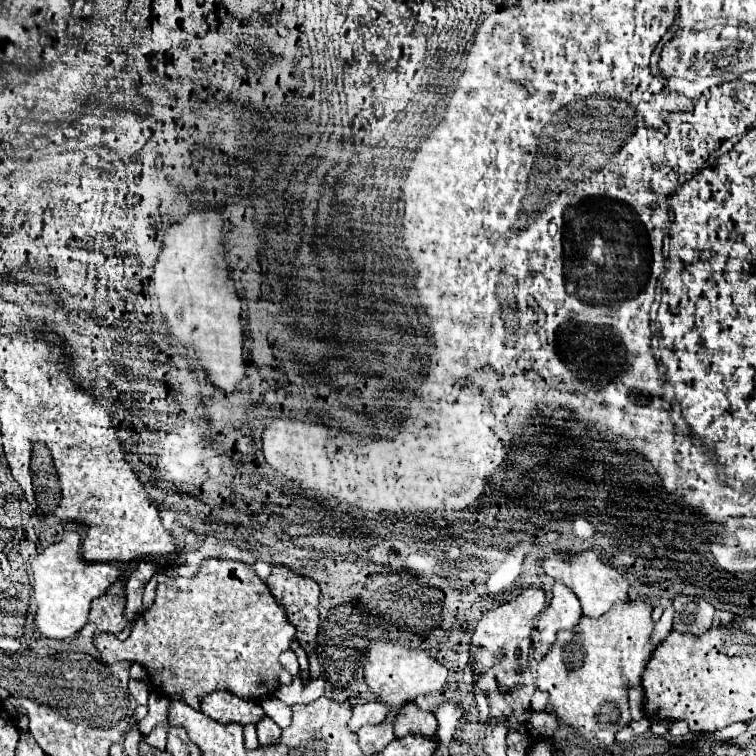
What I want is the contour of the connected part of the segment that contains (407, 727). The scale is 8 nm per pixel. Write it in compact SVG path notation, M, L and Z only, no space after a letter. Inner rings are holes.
M405 704L395 716L395 736L403 738L407 734L433 738L437 734L437 720L433 712L423 712L417 704Z

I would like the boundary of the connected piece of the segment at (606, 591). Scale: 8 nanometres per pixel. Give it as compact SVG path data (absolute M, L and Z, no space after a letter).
M585 550L585 552L577 552L573 556L559 556L559 554L551 554L545 556L543 560L543 570L551 576L551 578L561 578L565 582L565 586L569 586L583 608L585 616L599 616L605 614L617 600L627 600L627 580L609 564L601 562L599 554L593 550Z

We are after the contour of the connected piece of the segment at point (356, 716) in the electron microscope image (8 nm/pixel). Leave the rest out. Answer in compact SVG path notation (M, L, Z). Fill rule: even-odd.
M379 700L359 704L353 708L353 718L349 720L349 728L353 732L357 732L363 724L379 724L385 718L387 718L387 708L383 708L383 704L379 704Z

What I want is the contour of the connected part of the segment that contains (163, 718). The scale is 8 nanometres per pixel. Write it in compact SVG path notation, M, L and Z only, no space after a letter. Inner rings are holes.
M153 692L151 696L149 696L149 712L147 712L147 716L143 718L143 720L139 720L139 730L141 730L141 734L143 736L147 736L155 726L159 726L159 724L165 724L167 722L167 718L169 718L169 698L167 696L161 696L161 694L157 694L157 692Z

